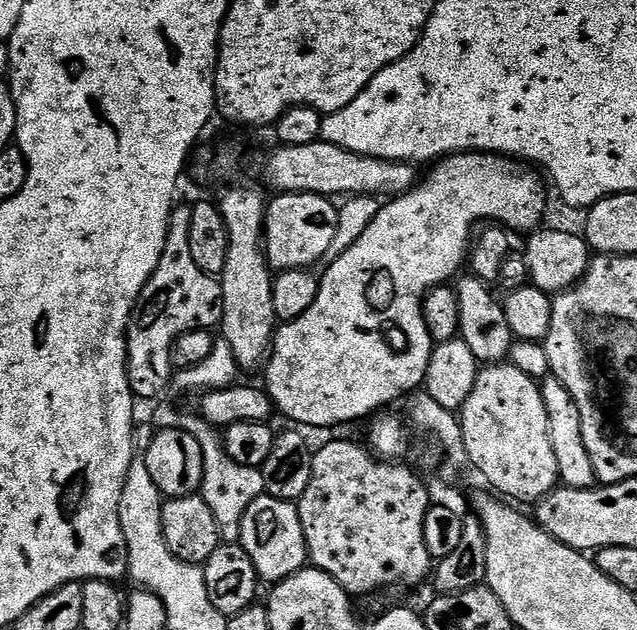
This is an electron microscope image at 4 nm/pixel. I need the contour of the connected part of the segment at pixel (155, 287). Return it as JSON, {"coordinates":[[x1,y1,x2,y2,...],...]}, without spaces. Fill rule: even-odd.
{"coordinates":[[179,203,170,213,160,262,144,290,140,290,126,328,126,373,130,389,139,401,156,399,170,380,172,384,176,372,172,366,172,346,178,336,197,328,210,330,222,322,222,285,196,266,188,242,188,226,192,226,192,207]]}

